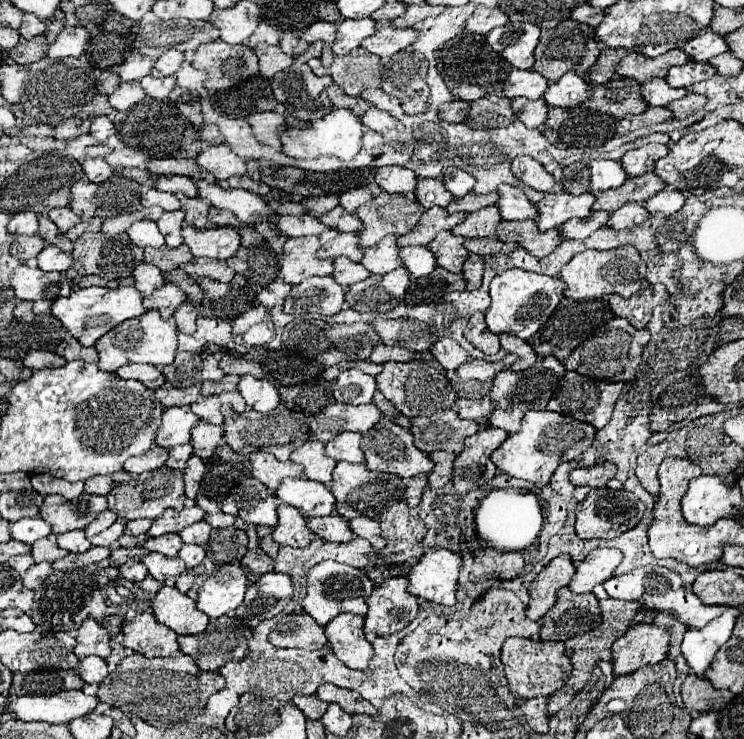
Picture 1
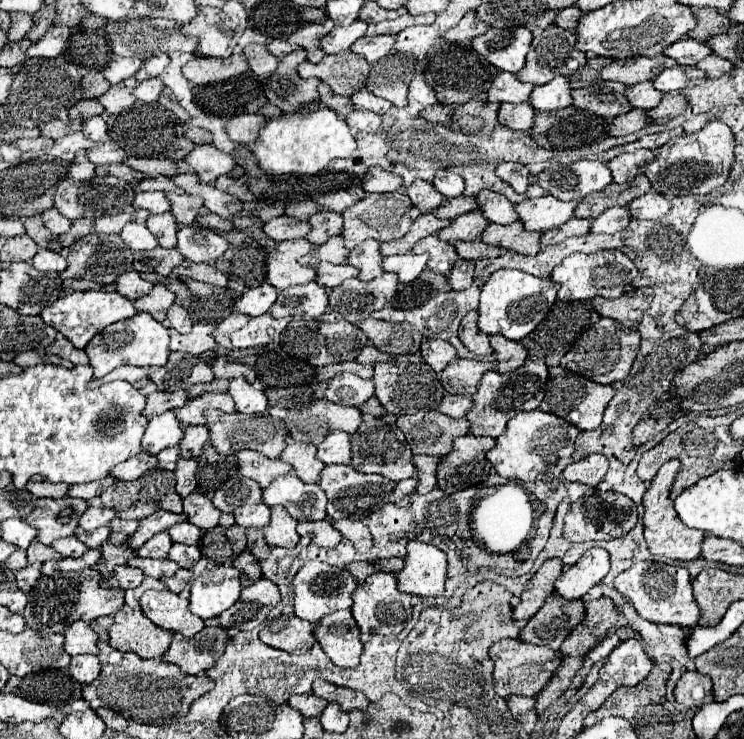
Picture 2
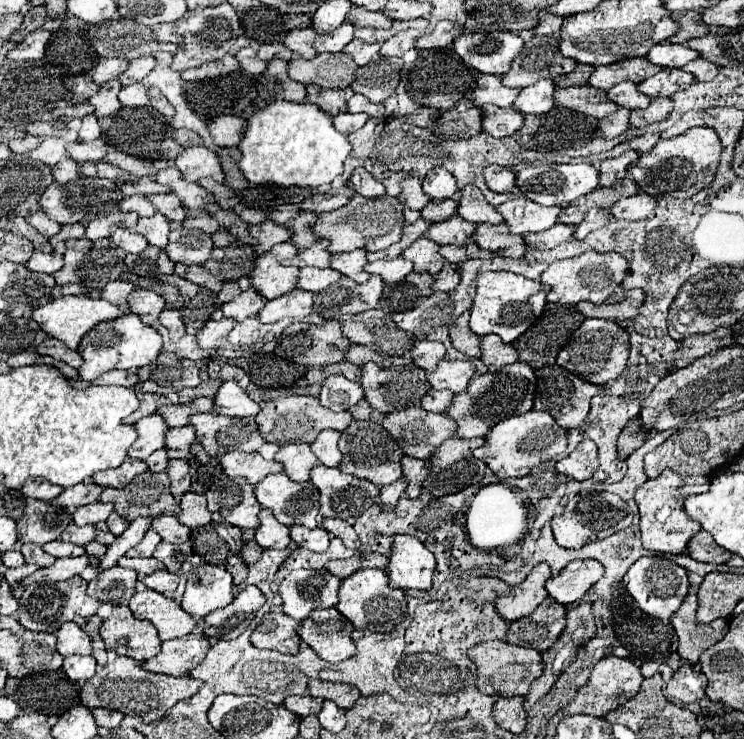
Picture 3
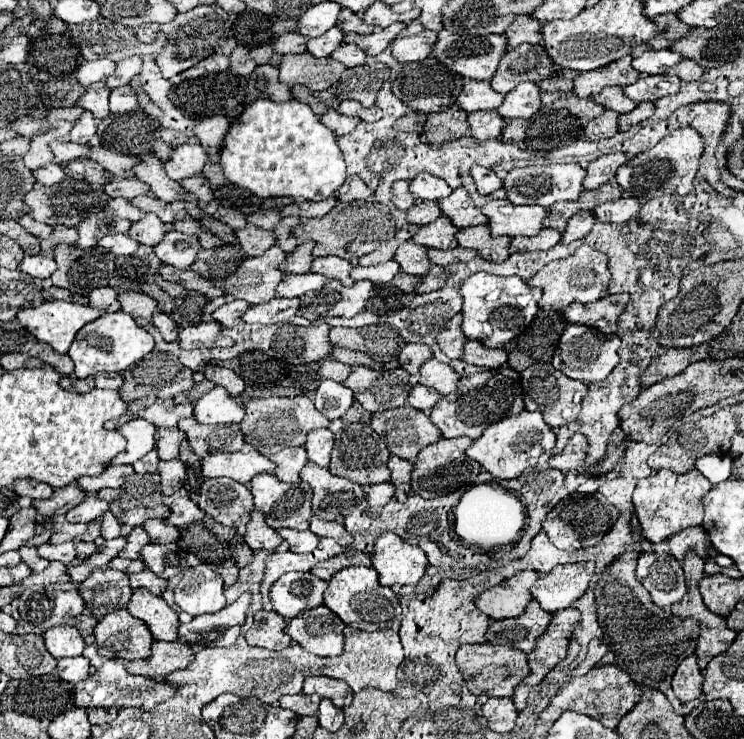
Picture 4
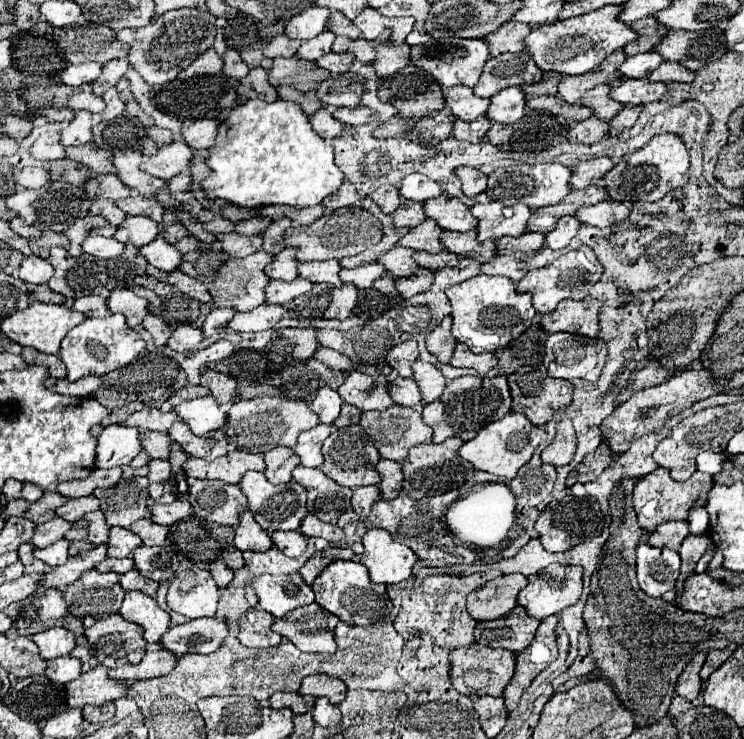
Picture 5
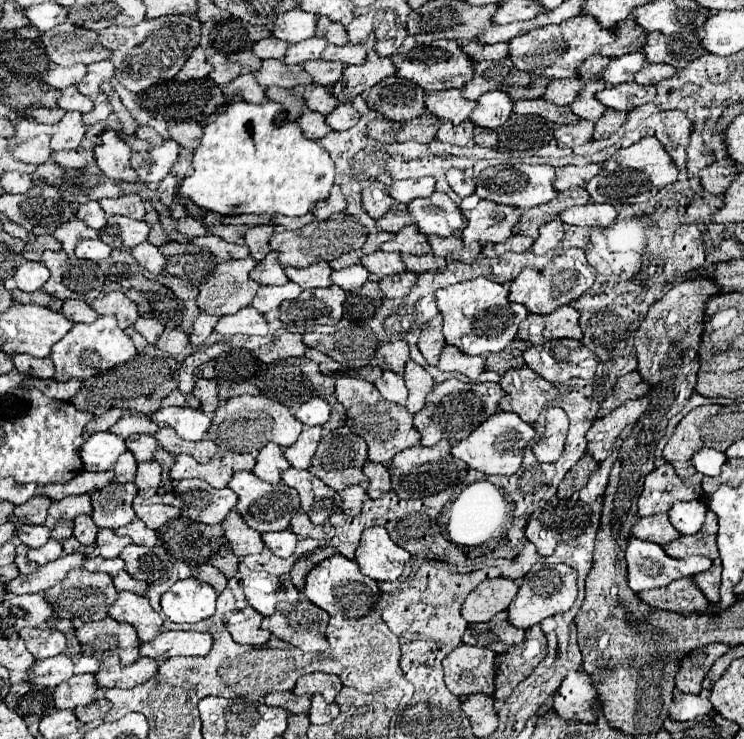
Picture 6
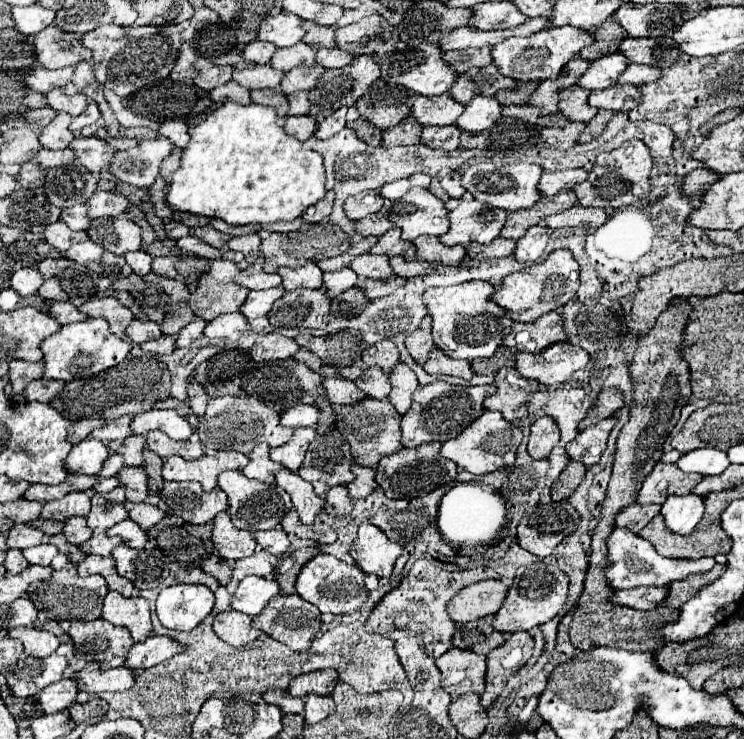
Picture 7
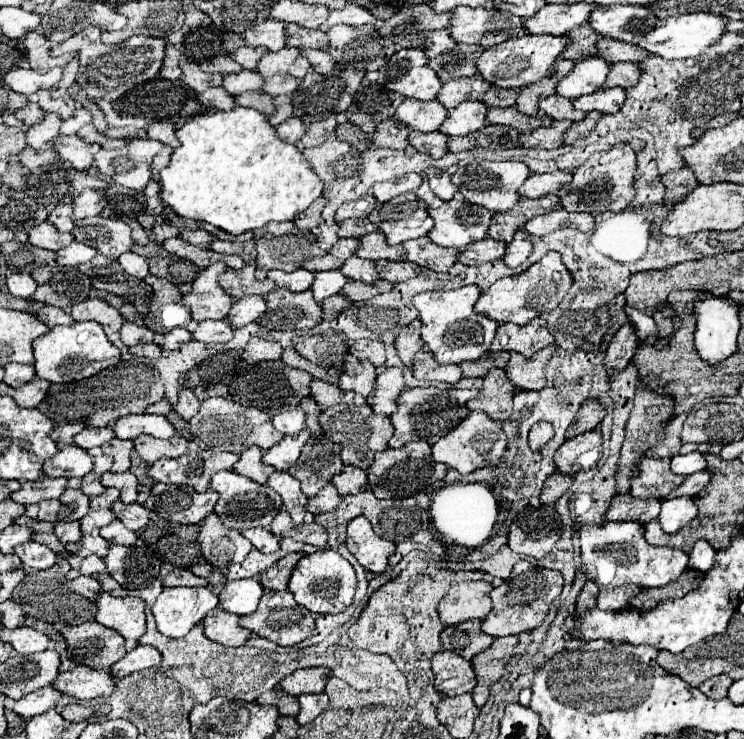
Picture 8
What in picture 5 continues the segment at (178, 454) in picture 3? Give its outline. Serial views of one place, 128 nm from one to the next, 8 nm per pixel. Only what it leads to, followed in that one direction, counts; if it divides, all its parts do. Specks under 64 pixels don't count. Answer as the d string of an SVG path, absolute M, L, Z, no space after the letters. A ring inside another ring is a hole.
M142 432L140 434L140 440L142 440L142 446L144 450L148 452L150 458L170 458L170 446L172 446L172 440L168 434L164 432Z

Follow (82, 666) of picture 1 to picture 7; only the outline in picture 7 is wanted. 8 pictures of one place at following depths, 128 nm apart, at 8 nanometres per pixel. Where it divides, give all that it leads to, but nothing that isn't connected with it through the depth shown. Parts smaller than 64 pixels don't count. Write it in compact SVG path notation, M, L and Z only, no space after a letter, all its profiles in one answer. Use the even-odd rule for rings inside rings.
M22 654L16 666L4 668L4 676L14 696L26 698L40 694L42 688L64 678L64 670L68 668L68 660L64 656L52 654L48 658L34 658Z

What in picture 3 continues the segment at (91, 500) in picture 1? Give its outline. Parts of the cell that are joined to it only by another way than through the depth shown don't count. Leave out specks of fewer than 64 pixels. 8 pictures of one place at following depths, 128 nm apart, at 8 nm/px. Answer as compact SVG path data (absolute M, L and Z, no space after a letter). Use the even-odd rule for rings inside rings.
M28 500L22 520L18 520L18 540L44 546L58 540L62 530L72 522L72 514L66 508L48 504L44 500Z

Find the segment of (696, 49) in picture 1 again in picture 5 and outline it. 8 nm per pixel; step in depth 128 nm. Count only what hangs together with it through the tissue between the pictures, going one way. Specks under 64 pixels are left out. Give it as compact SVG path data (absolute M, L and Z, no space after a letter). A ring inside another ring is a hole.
M652 50L626 58L626 62L620 66L620 72L626 78L646 78L646 74L650 74L650 70L656 70L656 66L660 66L662 62L664 58Z

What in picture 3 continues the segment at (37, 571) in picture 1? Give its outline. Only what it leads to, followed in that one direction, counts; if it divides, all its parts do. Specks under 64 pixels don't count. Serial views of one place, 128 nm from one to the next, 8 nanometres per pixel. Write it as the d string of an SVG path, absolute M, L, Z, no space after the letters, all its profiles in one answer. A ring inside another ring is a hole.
M24 564L24 566L20 566L20 568L12 568L12 570L6 570L6 580L8 580L8 584L12 586L12 588L16 588L26 576L30 576L32 572L36 572L38 570L38 566L34 566L34 564Z

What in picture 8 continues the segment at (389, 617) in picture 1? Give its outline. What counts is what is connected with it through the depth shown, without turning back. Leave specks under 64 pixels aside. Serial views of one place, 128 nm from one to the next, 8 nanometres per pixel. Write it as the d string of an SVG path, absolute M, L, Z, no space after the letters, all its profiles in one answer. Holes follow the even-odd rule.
M322 550L322 552L304 556L296 564L288 590L294 594L300 606L308 608L314 614L322 614L322 610L346 610L354 600L356 586L358 586L358 580L356 580L356 572L352 564L344 560L338 552Z

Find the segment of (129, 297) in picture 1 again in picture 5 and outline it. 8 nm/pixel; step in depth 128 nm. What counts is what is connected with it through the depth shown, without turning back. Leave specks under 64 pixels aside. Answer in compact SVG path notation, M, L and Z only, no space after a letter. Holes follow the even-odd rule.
M32 302L24 310L16 310L12 316L2 320L2 332L18 342L20 346L32 346L36 350L42 350L44 354L58 354L62 338L80 322L84 322L88 316L82 312L76 312L72 308L66 308L62 304L44 304L44 302Z

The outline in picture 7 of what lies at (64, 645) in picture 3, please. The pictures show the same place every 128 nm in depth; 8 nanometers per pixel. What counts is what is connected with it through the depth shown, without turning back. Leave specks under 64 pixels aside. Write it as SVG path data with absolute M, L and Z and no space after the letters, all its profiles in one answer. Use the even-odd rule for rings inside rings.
M12 628L8 636L22 640L24 652L36 658L46 658L54 654L56 648L60 646L60 640L52 632L38 630L38 628Z

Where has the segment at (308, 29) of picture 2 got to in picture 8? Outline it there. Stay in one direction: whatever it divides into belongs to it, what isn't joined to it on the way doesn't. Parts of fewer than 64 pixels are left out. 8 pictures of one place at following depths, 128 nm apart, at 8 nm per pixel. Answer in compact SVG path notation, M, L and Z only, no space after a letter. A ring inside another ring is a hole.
M242 46L242 48L238 48L234 54L232 54L232 58L242 66L242 68L246 68L246 70L254 70L258 64L256 62L260 62L260 58L266 54L266 50L262 50L262 48L254 48L254 46Z

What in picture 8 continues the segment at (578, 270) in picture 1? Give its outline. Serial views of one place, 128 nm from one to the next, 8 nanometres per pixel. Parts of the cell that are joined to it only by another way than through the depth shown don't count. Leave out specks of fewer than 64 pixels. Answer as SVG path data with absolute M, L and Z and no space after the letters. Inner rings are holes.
M548 252L540 262L532 264L522 274L510 276L510 278L500 278L498 282L494 282L488 290L482 292L482 296L474 308L476 308L476 312L482 312L496 322L514 322L514 324L522 326L540 314L552 312L562 302L562 298L566 296L566 292L570 290L572 284L574 284L572 272L564 266L560 254Z

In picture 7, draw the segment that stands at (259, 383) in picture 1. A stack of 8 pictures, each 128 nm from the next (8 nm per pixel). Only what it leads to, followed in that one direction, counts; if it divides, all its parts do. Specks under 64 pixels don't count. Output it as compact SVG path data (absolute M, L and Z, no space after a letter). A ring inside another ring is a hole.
M150 410L132 420L134 434L140 436L150 430L162 430L174 440L188 440L196 432L188 418L180 416L176 410Z

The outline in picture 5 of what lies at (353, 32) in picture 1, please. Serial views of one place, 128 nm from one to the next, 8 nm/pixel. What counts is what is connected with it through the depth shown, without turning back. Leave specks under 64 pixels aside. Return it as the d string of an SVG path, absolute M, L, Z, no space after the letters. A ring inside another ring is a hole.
M324 30L324 32L318 34L316 38L302 42L302 46L298 48L296 56L302 58L302 60L310 60L310 62L314 62L314 60L318 60L322 54L326 54L326 52L332 50L332 42L334 42L334 38L336 38L334 32Z

